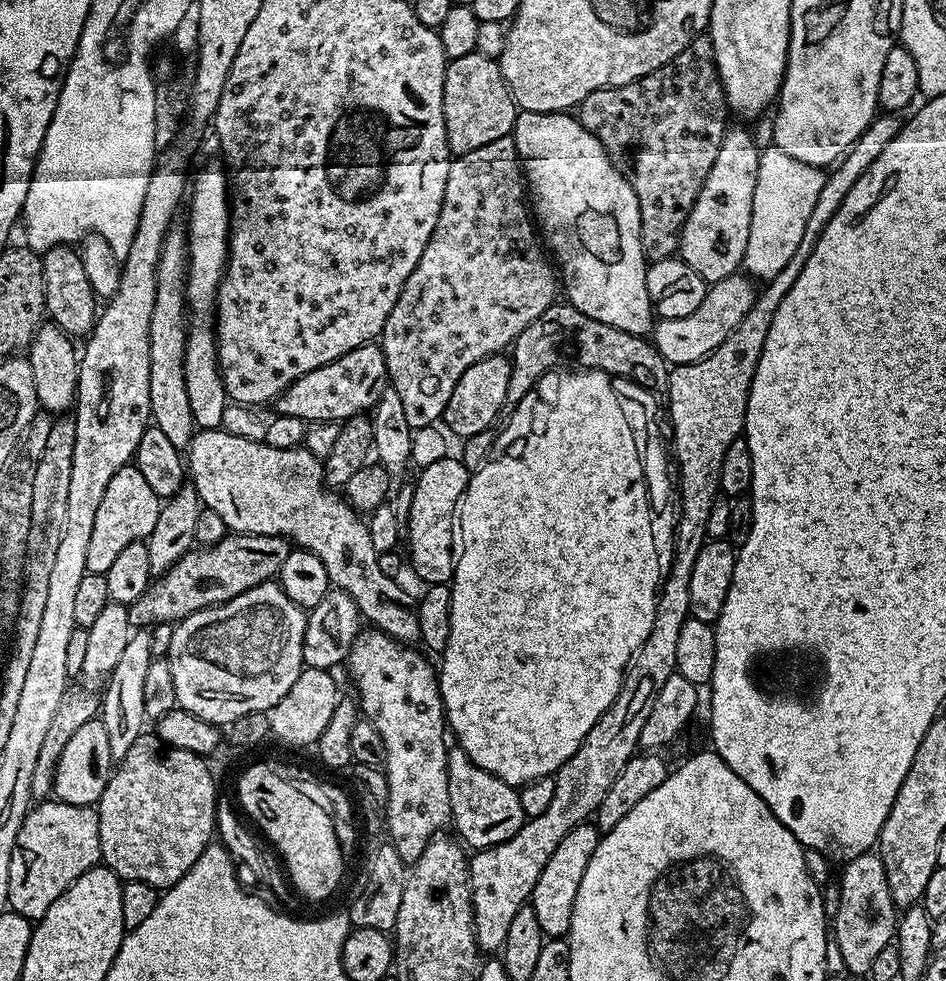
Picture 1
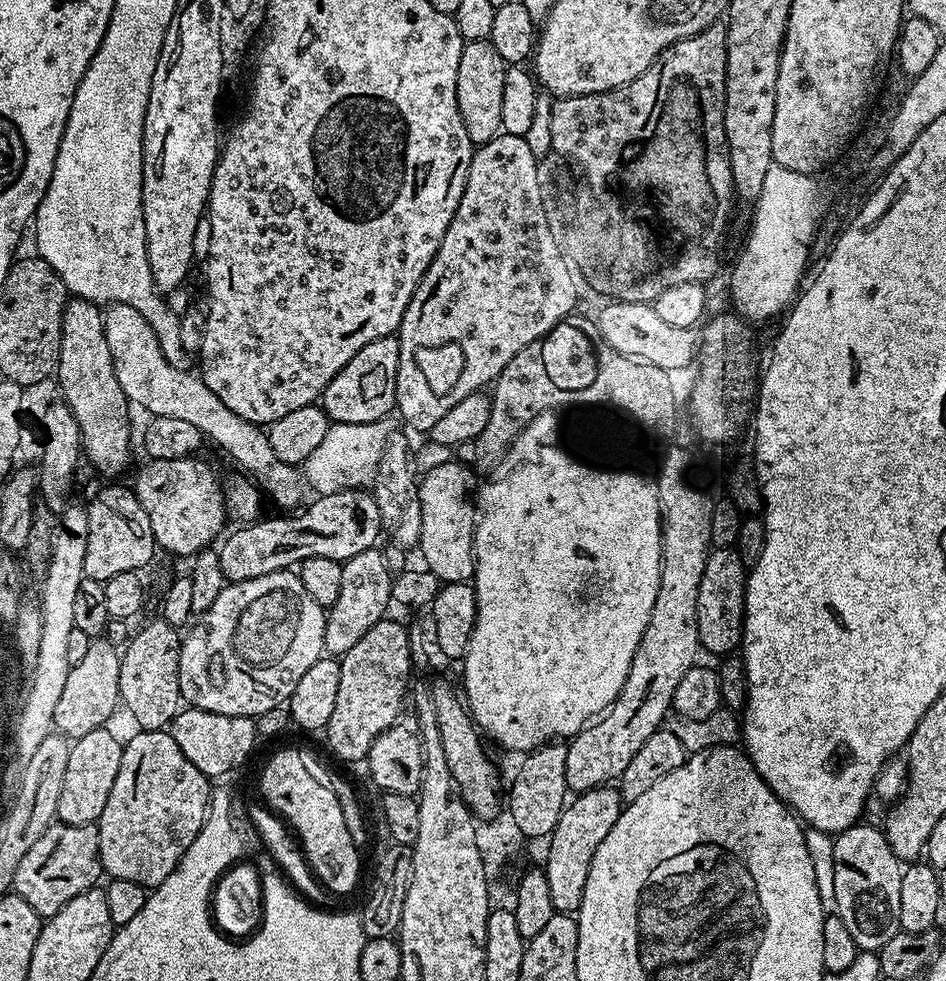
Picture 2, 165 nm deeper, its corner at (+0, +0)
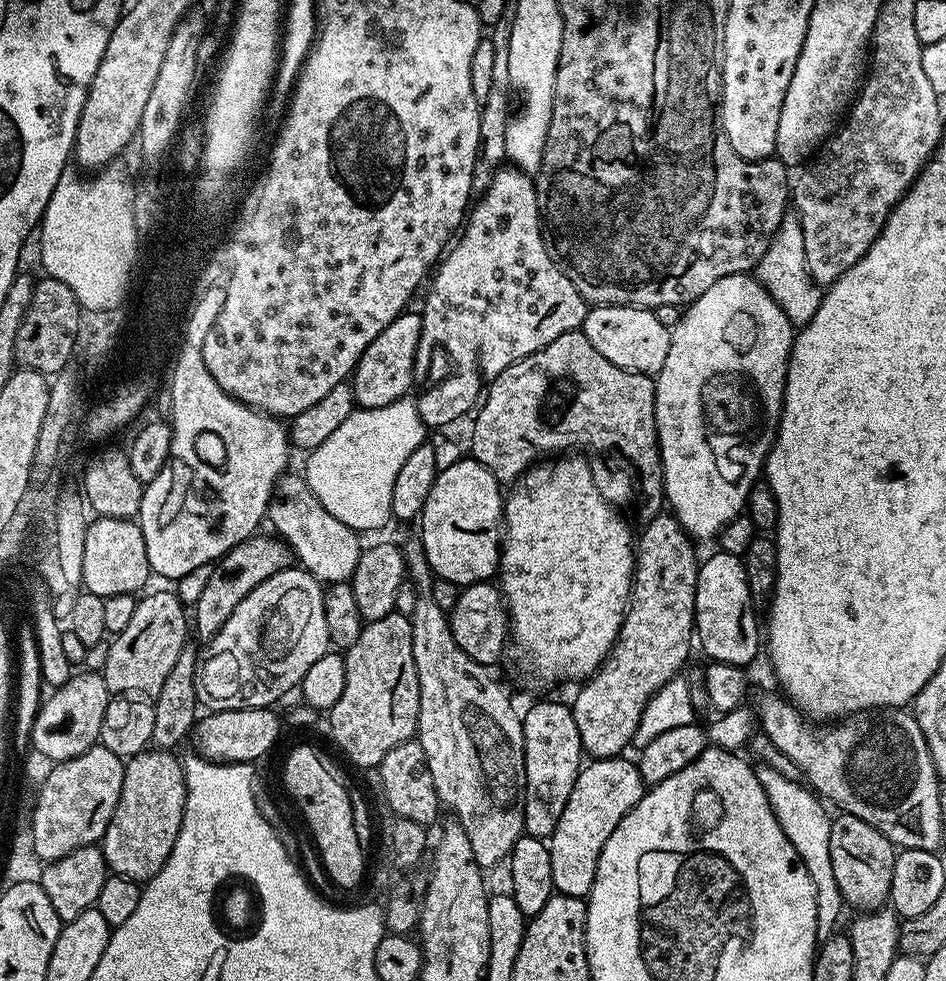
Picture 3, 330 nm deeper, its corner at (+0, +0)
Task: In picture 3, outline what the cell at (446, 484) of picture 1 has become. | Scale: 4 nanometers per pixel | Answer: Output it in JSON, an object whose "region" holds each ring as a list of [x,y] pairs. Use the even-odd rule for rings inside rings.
{"region":[[[461,458],[449,469],[437,471],[436,481],[426,498],[426,506],[420,511],[418,541],[425,550],[429,566],[441,580],[449,580],[457,586],[483,584],[497,575],[500,567],[500,549],[502,547],[502,525],[504,522],[504,502],[502,485],[474,459]]]}

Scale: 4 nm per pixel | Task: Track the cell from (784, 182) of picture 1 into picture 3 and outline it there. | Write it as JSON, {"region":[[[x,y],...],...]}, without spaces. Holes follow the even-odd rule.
{"region":[[[795,214],[785,215],[778,226],[766,254],[755,266],[754,275],[762,287],[768,291],[770,298],[786,310],[786,318],[790,318],[793,326],[803,326],[814,318],[814,310],[818,310],[822,295],[821,285],[810,274],[806,266],[806,241],[802,238],[800,217]]]}

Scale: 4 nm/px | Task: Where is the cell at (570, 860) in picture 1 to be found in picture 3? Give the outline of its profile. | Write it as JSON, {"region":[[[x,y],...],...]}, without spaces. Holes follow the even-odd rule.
{"region":[[[619,755],[611,756],[609,760],[593,759],[588,762],[592,764],[585,763],[574,782],[574,790],[570,790],[570,802],[566,802],[566,810],[562,810],[562,818],[558,818],[558,826],[547,841],[552,887],[561,896],[587,897],[594,886],[594,874],[598,870],[598,858],[602,854],[602,846],[606,846],[606,838],[614,834],[614,826],[618,826],[621,818],[644,797],[646,785],[640,777],[639,767],[633,761],[631,764],[624,759],[623,755]]]}

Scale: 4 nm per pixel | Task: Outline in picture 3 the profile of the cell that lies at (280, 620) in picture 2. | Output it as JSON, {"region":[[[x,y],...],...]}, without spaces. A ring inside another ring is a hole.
{"region":[[[299,566],[282,569],[278,574],[266,578],[266,582],[262,582],[254,590],[250,590],[250,594],[246,594],[246,598],[242,598],[242,602],[238,602],[234,614],[230,614],[229,620],[226,621],[226,626],[222,626],[222,630],[218,630],[218,634],[213,640],[207,641],[206,648],[208,648],[208,653],[206,651],[203,653],[196,669],[195,686],[199,703],[208,712],[238,710],[239,708],[266,708],[275,705],[275,700],[282,699],[291,688],[292,691],[299,689],[306,670],[310,670],[310,666],[314,666],[314,662],[318,662],[318,658],[322,658],[324,653],[329,651],[330,641],[328,639],[328,627],[326,626],[326,610],[324,609],[324,588],[320,581]]]}

